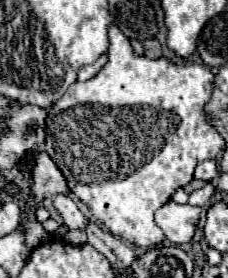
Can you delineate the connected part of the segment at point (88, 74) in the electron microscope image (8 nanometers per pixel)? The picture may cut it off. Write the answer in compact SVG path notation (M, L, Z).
M103 54L103 56L99 56L93 64L87 64L87 66L83 66L81 70L79 70L79 76L77 76L77 80L81 80L81 82L85 82L85 80L89 80L89 78L93 78L103 66L105 66L105 62L107 62L107 56Z

